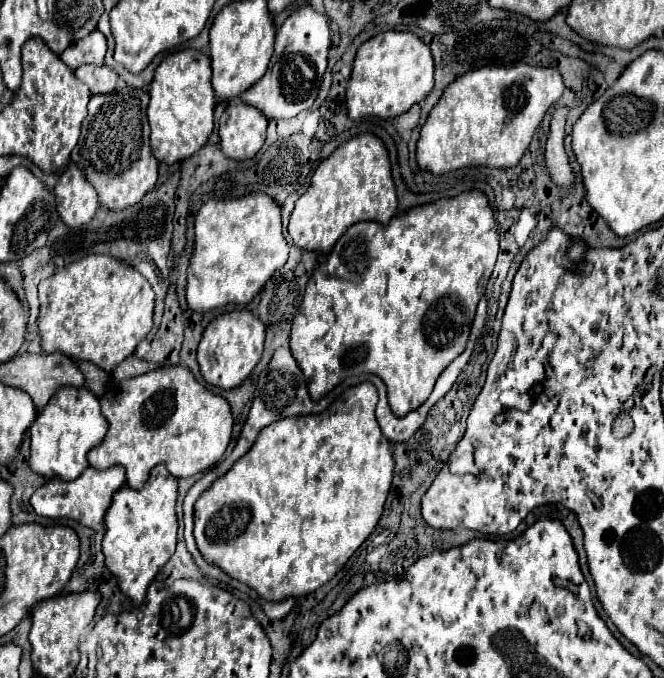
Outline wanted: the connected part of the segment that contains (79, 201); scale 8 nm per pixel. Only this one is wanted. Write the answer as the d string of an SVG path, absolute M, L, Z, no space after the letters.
M70 163L60 175L54 187L54 197L60 219L72 229L86 225L86 221L90 221L98 209L96 189L88 185L86 177L74 163Z

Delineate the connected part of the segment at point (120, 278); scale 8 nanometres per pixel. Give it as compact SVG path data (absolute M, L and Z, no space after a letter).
M88 255L68 267L56 269L52 277L40 283L40 313L38 313L38 331L40 347L44 353L64 353L72 359L92 361L104 371L112 371L126 357L130 357L136 345L152 331L152 313L154 313L154 291L152 285L130 265L108 257L108 255Z

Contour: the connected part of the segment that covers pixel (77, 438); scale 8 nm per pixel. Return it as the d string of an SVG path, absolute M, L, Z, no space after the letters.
M62 387L56 397L44 407L44 411L36 417L30 427L32 435L32 455L30 467L34 473L52 479L58 477L62 481L76 479L88 467L88 451L94 449L106 435L108 421L100 413L98 397L86 387Z

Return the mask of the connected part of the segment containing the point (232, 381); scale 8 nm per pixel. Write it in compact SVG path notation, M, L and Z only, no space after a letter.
M230 311L218 315L202 333L202 341L198 345L198 363L202 377L220 389L234 389L238 387L256 367L262 357L264 349L264 323L254 317L250 311Z

